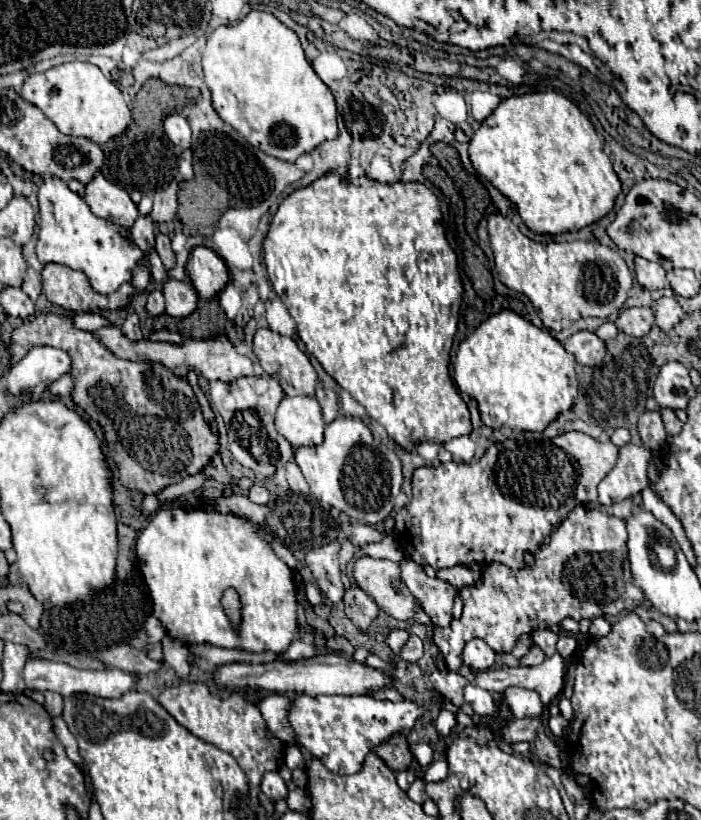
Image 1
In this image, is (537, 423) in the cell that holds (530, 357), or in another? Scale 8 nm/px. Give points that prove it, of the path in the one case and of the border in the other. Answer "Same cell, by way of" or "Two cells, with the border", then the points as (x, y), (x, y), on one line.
Same cell, by way of (529, 390)

